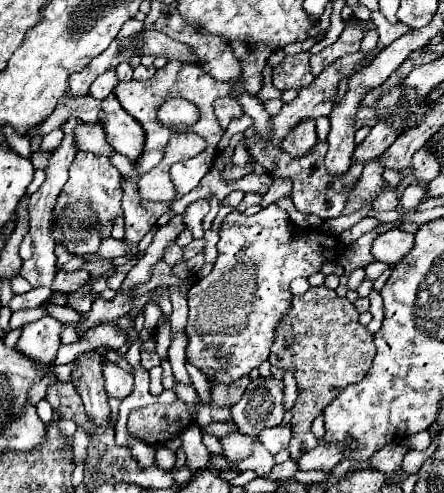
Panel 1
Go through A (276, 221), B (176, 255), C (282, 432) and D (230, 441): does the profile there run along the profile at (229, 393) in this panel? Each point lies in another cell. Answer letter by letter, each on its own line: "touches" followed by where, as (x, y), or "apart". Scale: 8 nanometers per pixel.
A: touches (228, 384)
B: apart
C: apart
D: apart

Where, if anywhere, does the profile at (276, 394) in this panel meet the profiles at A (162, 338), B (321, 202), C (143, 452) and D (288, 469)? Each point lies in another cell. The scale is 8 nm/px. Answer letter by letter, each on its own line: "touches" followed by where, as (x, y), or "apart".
A: apart
B: apart
C: apart
D: apart

